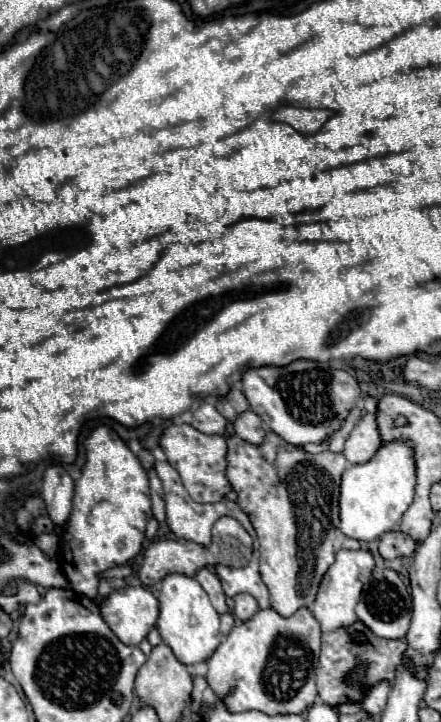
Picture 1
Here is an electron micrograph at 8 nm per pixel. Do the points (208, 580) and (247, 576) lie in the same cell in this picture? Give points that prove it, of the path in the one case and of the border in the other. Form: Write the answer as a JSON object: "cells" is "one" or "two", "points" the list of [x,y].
{"cells":"two","points":[[212,567],[217,577],[219,577],[221,585],[224,588],[224,593],[227,596]]}

